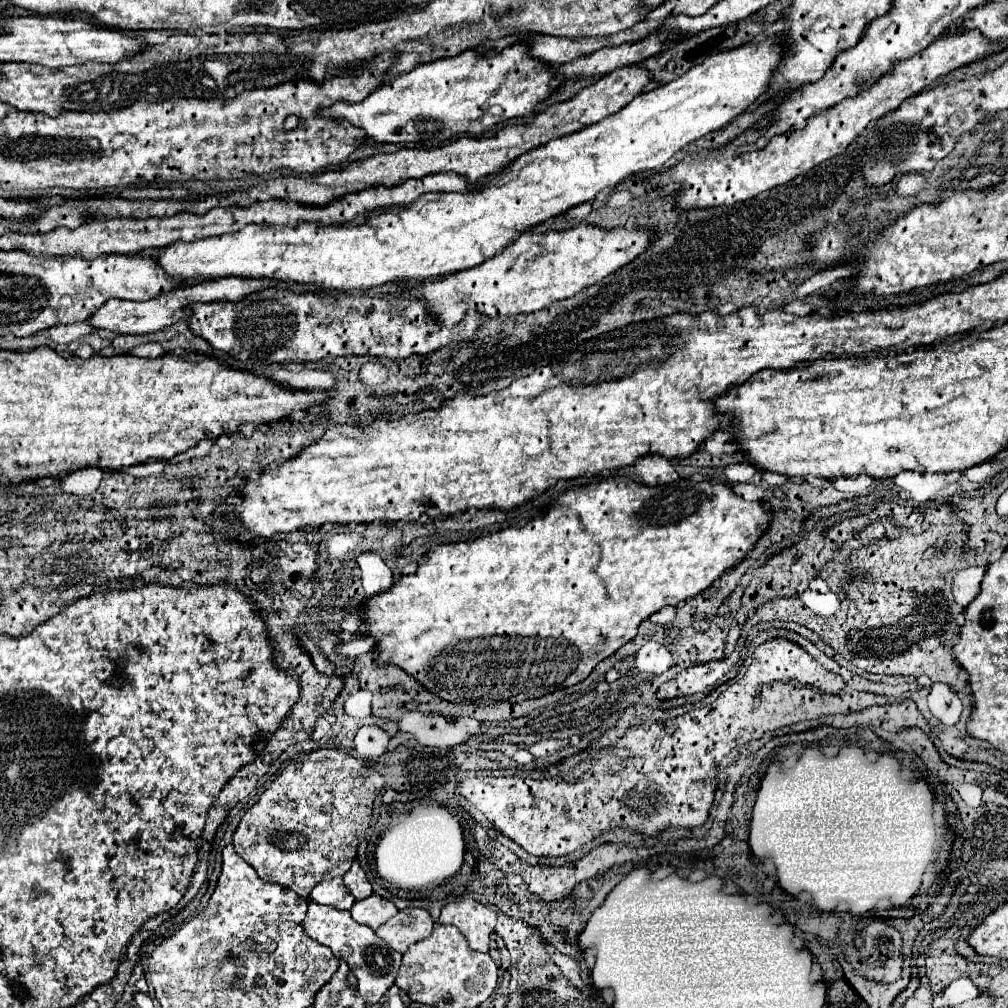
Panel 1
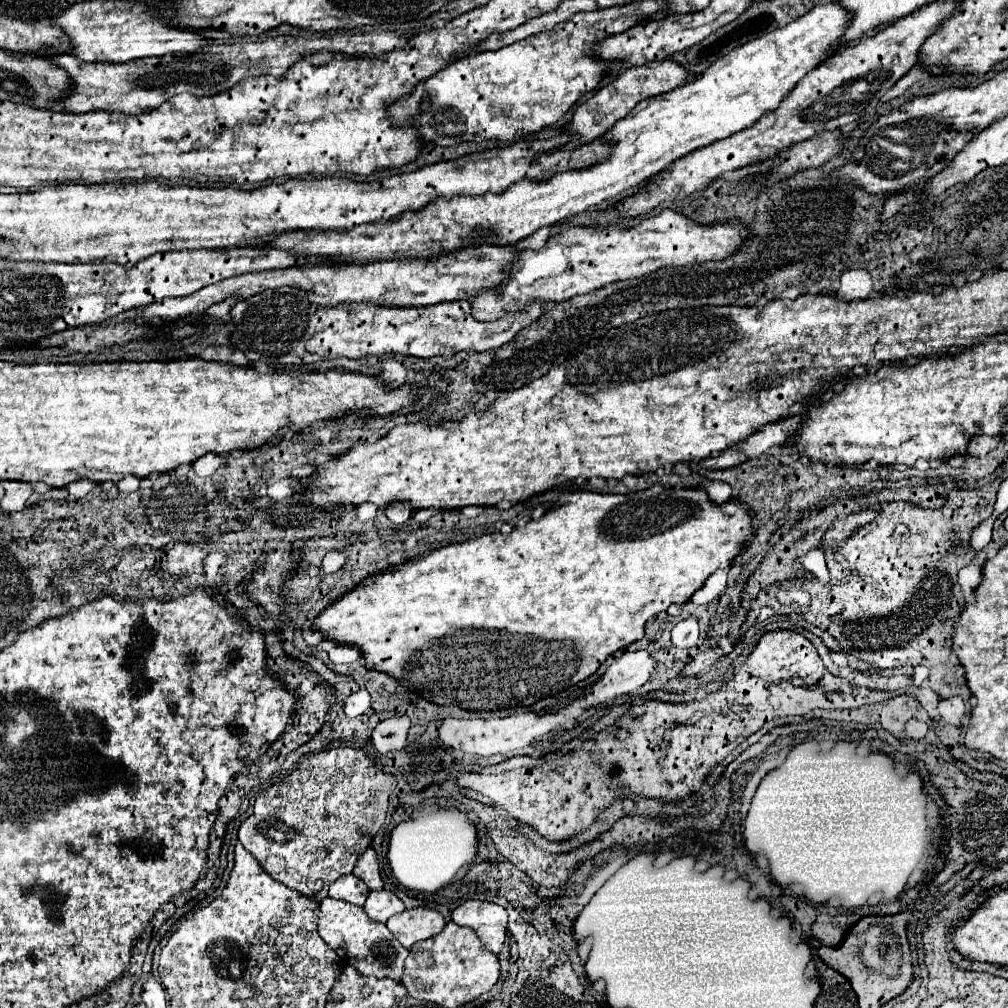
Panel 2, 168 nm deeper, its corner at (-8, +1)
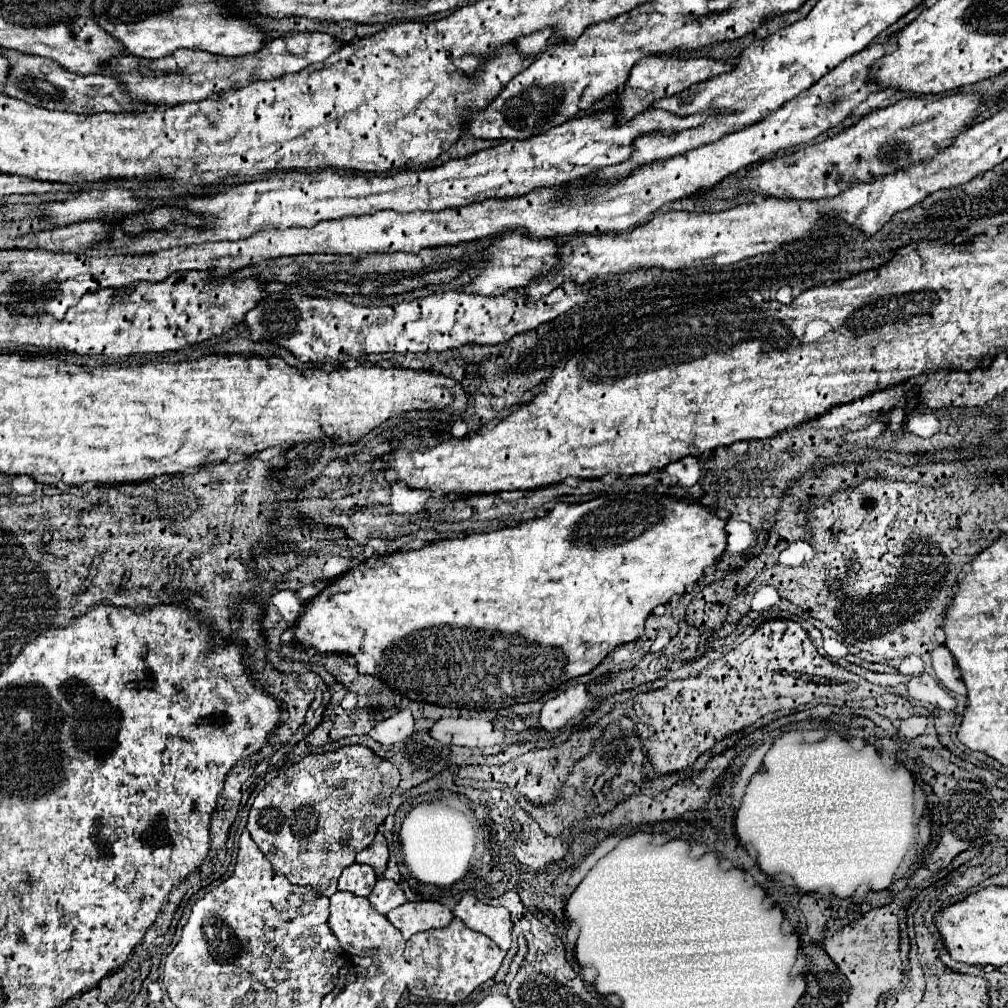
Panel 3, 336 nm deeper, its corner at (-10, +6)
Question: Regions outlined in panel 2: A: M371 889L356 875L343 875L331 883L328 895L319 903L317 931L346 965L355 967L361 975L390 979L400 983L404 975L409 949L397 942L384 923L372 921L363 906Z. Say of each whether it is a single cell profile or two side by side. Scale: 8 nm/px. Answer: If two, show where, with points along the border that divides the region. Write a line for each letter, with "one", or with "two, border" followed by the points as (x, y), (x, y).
A: two, border (326, 896), (344, 901), (362, 906)

